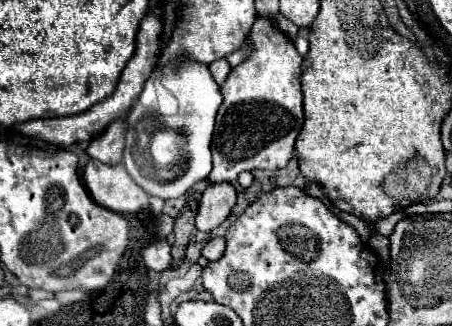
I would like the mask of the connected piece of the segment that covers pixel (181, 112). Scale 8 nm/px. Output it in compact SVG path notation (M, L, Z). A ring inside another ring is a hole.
M185 61L177 69L171 69L169 63L165 69L155 69L151 73L141 97L129 111L129 129L123 151L127 173L143 191L147 191L147 195L163 201L177 199L209 175L211 137L221 101L219 85L213 81L207 65ZM163 91L171 95L173 107L165 107Z

